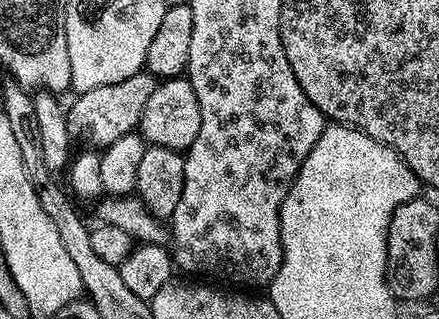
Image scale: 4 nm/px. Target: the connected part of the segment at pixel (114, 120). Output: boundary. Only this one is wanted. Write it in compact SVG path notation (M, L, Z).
M143 70L119 84L106 84L105 87L92 88L77 95L74 104L66 110L69 134L76 140L89 138L92 141L89 143L105 148L114 144L119 137L133 133L156 83L157 79Z

